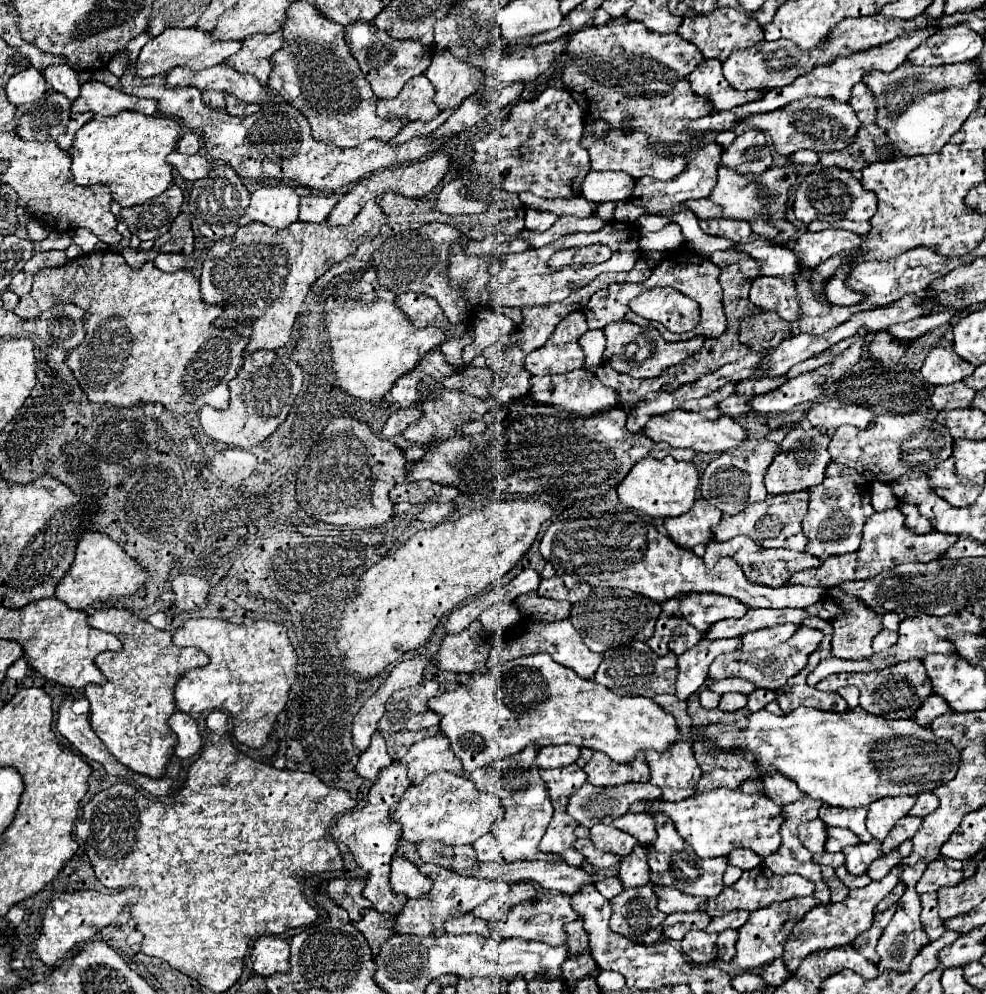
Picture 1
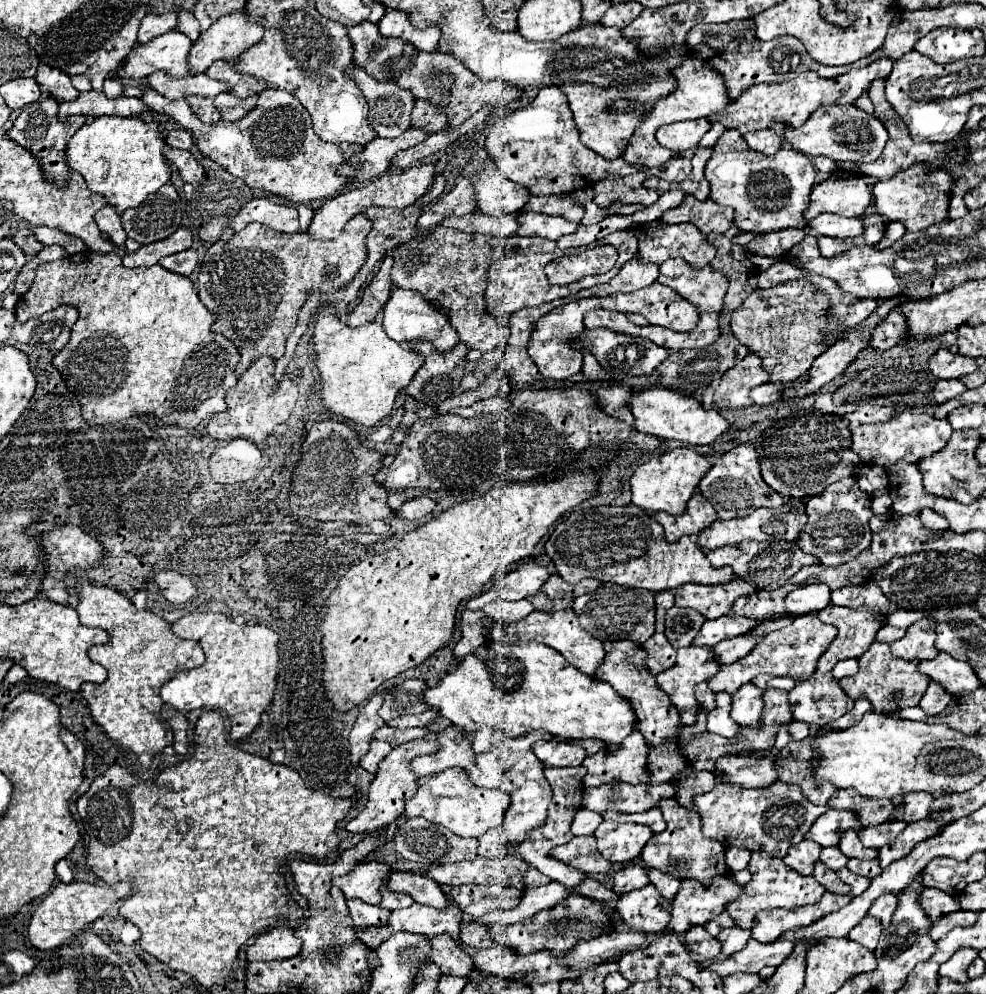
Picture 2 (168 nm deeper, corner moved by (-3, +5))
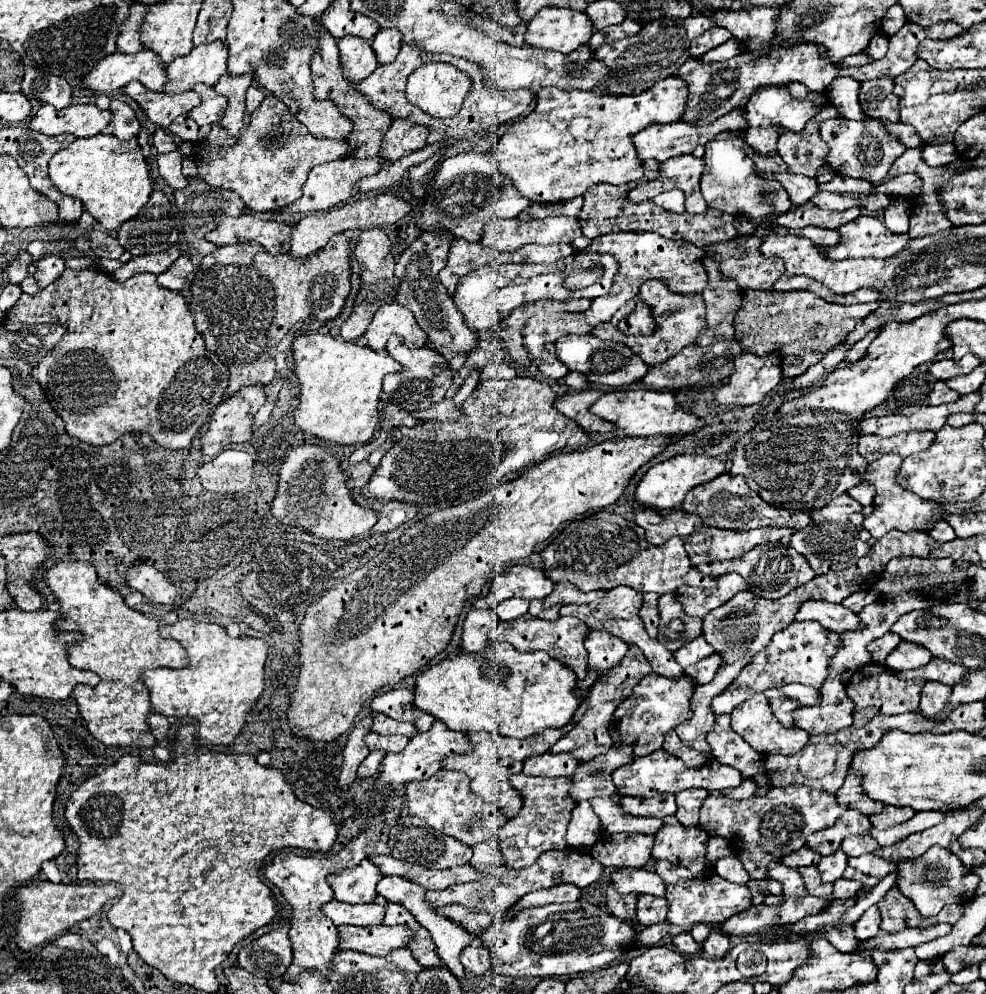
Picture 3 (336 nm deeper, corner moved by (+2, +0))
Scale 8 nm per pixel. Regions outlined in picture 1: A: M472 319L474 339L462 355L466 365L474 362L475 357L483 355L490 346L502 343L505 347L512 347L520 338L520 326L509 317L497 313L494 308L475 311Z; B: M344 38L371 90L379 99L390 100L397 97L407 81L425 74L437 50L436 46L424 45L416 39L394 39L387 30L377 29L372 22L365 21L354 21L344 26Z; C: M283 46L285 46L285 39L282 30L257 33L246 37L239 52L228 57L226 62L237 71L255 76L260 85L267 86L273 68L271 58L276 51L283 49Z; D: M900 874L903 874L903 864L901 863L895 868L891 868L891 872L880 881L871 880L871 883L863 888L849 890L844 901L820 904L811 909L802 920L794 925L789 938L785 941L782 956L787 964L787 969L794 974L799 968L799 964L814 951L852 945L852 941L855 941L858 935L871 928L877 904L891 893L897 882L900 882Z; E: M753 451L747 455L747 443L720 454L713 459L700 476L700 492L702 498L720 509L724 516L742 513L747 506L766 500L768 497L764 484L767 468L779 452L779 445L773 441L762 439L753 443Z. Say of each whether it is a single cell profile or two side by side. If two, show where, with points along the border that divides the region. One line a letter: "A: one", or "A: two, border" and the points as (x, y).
A: one
B: one
C: one
D: one
E: one

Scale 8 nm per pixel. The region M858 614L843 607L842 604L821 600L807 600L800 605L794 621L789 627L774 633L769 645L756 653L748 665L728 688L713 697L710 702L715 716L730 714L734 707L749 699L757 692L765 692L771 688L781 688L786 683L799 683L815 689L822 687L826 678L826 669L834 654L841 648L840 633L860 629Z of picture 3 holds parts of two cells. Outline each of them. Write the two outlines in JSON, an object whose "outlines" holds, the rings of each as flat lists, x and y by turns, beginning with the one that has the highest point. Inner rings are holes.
{"outlines":[[[807,600,800,605,794,621,815,621,825,629,837,634,849,630,860,629,861,624,858,614,843,607,842,604,829,603,821,600]],[[793,621,789,627,774,633,769,645,756,653,748,665,745,665,739,675,728,688,713,697,710,702,715,716,730,714,734,707,749,699,757,692,765,692,771,688,781,688,786,683,799,683,815,689,822,687,826,678,826,669,834,654,841,648,839,634,825,629,815,621]]]}

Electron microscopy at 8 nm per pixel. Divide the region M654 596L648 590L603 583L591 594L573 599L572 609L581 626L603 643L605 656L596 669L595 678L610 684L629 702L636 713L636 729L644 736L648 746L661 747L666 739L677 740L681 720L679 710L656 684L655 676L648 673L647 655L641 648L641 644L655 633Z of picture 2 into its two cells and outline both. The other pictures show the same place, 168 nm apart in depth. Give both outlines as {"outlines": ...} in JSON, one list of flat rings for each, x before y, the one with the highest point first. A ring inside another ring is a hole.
{"outlines":[[[603,583,591,594,573,599,572,609,581,626,602,643,605,640,630,640,641,645,655,633,654,596,648,590]],[[605,640,602,664,595,672,595,678,610,684,616,692,629,702,636,713,637,727,649,747,661,747,666,739,677,740,677,732,681,729,679,710,670,703,666,695,656,684,655,676,648,673,647,655,638,643,630,640]]]}

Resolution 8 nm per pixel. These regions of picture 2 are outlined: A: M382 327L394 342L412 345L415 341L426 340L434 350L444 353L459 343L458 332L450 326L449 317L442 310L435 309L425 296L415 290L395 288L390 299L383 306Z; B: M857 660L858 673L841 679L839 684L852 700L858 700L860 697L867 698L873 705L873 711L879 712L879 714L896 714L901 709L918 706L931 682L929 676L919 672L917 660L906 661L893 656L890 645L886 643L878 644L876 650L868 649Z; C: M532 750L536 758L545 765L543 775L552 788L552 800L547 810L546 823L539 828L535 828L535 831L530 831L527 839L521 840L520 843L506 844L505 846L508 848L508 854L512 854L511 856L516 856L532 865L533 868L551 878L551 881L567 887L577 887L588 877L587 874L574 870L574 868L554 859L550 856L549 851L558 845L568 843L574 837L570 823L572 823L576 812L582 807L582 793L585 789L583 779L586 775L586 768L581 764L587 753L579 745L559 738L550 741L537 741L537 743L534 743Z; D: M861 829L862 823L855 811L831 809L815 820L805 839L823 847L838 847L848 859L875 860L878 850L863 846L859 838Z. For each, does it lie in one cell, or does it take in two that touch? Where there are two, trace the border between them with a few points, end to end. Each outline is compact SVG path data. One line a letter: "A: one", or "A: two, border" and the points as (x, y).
A: one
B: one
C: two, border (545, 766), (563, 766), (580, 766)
D: two, border (858, 831), (855, 828), (847, 829), (840, 836), (838, 846)

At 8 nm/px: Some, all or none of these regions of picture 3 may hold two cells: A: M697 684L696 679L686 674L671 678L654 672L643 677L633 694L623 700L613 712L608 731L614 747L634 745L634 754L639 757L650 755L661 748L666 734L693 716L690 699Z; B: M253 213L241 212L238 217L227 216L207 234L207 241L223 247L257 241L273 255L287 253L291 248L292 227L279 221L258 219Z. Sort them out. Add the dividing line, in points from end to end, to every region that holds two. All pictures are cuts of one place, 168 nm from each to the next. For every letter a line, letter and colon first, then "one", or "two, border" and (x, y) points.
A: one
B: one

